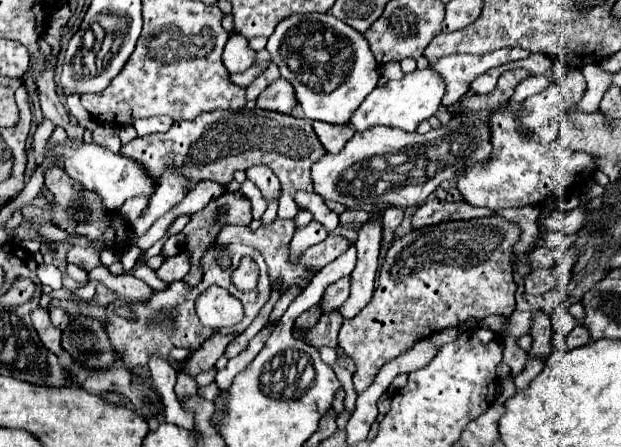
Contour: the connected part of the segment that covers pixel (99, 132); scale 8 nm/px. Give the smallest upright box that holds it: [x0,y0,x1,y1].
[93,124,121,154]

